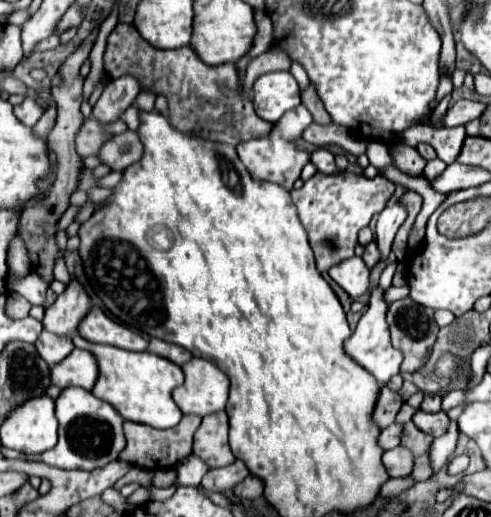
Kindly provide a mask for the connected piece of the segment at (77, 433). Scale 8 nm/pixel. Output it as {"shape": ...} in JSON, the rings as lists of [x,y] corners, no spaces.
{"shape":[[[68,387],[56,398],[56,418],[60,420],[60,440],[52,450],[38,454],[36,460],[64,470],[94,470],[118,460],[126,442],[122,432],[124,420],[108,402],[98,400],[83,388]]]}

